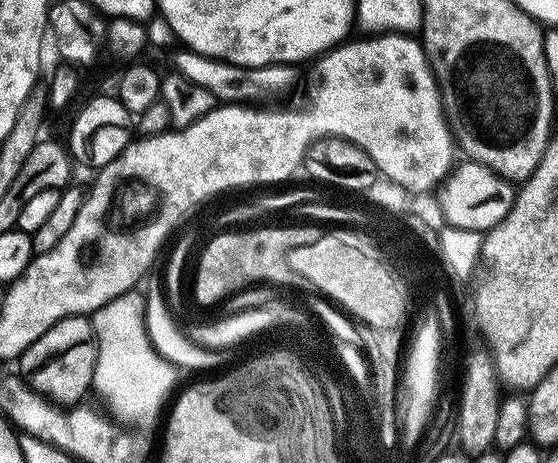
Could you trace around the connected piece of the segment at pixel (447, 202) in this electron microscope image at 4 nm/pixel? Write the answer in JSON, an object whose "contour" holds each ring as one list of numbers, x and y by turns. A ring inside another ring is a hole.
{"contour":[[464,159,444,177,439,186,440,213,447,224,454,228,466,228,483,234,492,229,510,212,514,189,509,182,485,165,474,160],[460,165,460,166,459,166]]}

